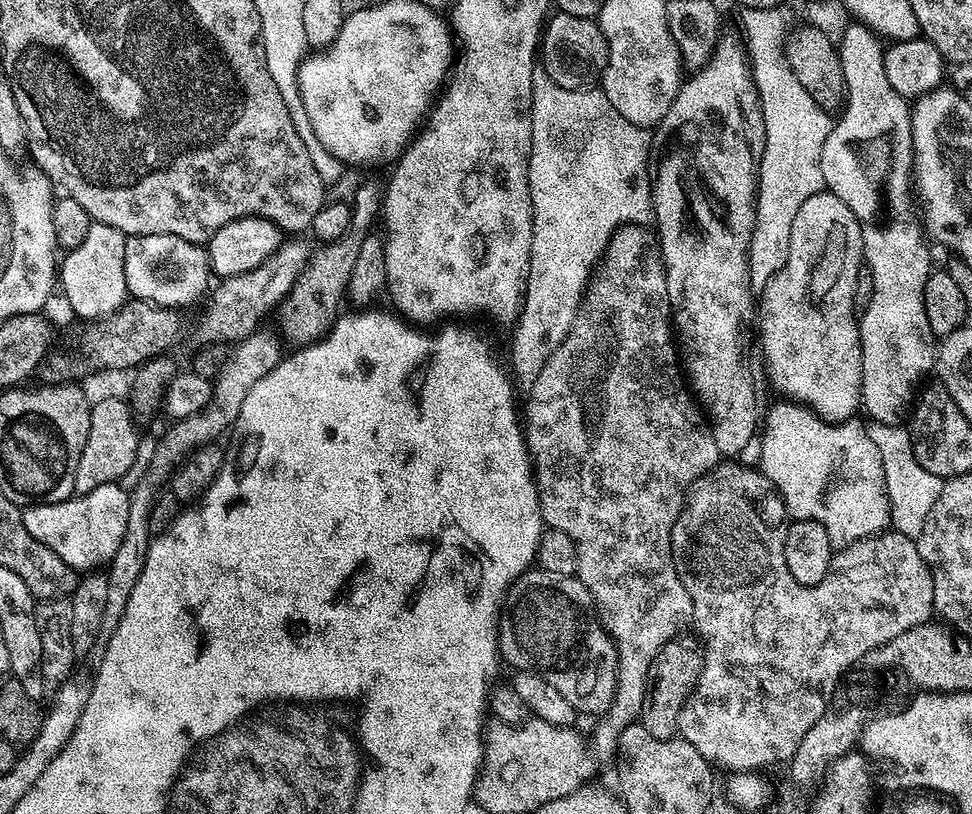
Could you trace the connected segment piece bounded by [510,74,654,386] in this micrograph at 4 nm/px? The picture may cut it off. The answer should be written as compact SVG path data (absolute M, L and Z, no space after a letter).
M533 75L531 154L528 155L527 170L532 210L530 270L510 346L511 371L524 385L531 385L536 380L554 350L573 328L590 272L605 255L613 234L626 224L649 225L648 222L654 218L648 172L654 151L652 135L649 129L626 121L611 105L603 89L566 92L548 76Z

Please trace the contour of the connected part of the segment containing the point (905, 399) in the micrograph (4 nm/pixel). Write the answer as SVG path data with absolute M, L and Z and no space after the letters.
M926 232L860 233L868 236L868 252L863 263L874 274L888 272L879 277L870 306L858 320L862 354L862 408L869 412L872 420L904 424L909 419L914 397L921 387L920 379L936 366L938 337L930 330L930 322L926 322L923 293L924 282L934 268L932 252L928 249Z

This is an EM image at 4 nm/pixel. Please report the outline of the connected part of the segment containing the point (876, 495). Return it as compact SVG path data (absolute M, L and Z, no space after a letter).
M786 402L790 404L776 404L768 413L763 413L762 416L762 435L759 437L758 445L760 444L760 464L758 464L759 471L763 472L767 480L772 484L773 488L780 493L782 499L784 499L784 511L787 513L792 520L813 520L818 522L822 526L826 526L826 534L830 534L830 542L832 543L833 549L839 550L841 548L848 548L854 542L859 540L865 540L868 536L879 536L881 532L885 531L891 525L892 519L890 518L890 502L888 501L888 495L886 494L886 474L882 470L882 457L878 455L878 450L874 446L874 442L870 442L870 434L868 433L867 427L862 423L859 424L859 419L853 418L851 420L841 420L838 426L835 423L824 420L823 417L819 416L812 410L812 408L805 406L800 402Z

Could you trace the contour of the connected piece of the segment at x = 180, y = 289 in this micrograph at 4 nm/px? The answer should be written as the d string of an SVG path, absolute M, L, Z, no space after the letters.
M146 234L130 236L126 239L126 286L129 297L149 304L161 304L164 308L183 309L183 304L192 304L209 287L210 269L206 263L203 247L178 238L174 234Z

